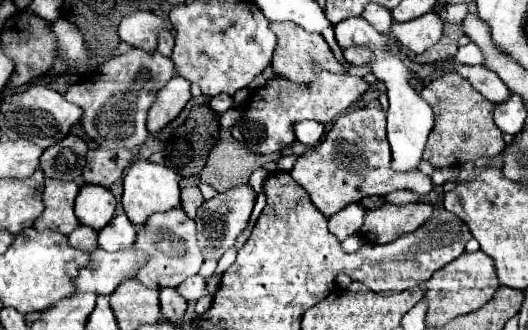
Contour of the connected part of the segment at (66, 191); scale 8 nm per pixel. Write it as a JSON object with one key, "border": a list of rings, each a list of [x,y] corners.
{"border":[[[47,179],[45,191],[43,191],[43,203],[45,211],[35,221],[37,231],[57,231],[63,235],[69,235],[73,229],[77,229],[81,223],[73,213],[73,201],[77,197],[77,183],[75,181],[59,181],[59,179]]]}

